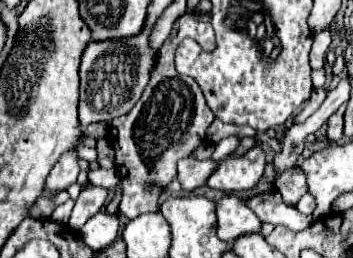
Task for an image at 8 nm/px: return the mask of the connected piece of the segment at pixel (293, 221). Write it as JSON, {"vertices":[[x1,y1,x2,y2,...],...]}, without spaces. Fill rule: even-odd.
{"vertices":[[276,188,264,194,256,194,252,198,244,198,244,204,248,204,254,212,258,212,258,218,262,222,272,222,274,226,282,224,294,232,304,230,314,222,312,216,304,216,294,206,286,206]]}

